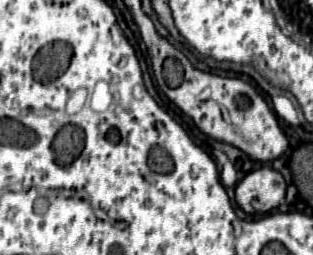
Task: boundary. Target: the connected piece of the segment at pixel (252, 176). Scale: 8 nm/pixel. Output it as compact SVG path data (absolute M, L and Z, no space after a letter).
M261 167L257 171L251 171L235 189L235 201L237 205L247 213L269 213L273 211L281 199L285 197L287 183L281 177L281 173Z

